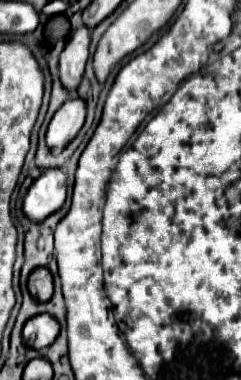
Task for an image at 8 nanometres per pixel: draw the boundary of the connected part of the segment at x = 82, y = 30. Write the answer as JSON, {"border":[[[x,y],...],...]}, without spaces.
{"border":[[[80,26],[70,34],[60,54],[60,80],[70,90],[70,94],[76,92],[82,80],[84,66],[88,60],[88,46],[90,46],[90,28]]]}

